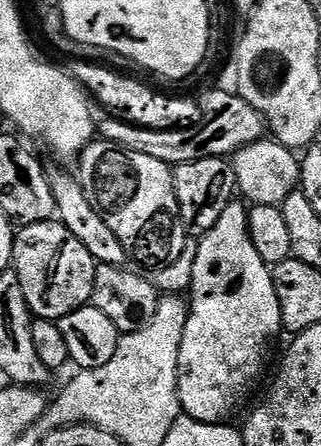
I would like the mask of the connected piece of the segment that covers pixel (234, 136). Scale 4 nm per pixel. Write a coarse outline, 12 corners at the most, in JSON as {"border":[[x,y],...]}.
{"border":[[238,93],[198,98],[185,129],[98,122],[104,141],[172,167],[227,157],[266,122]]}

